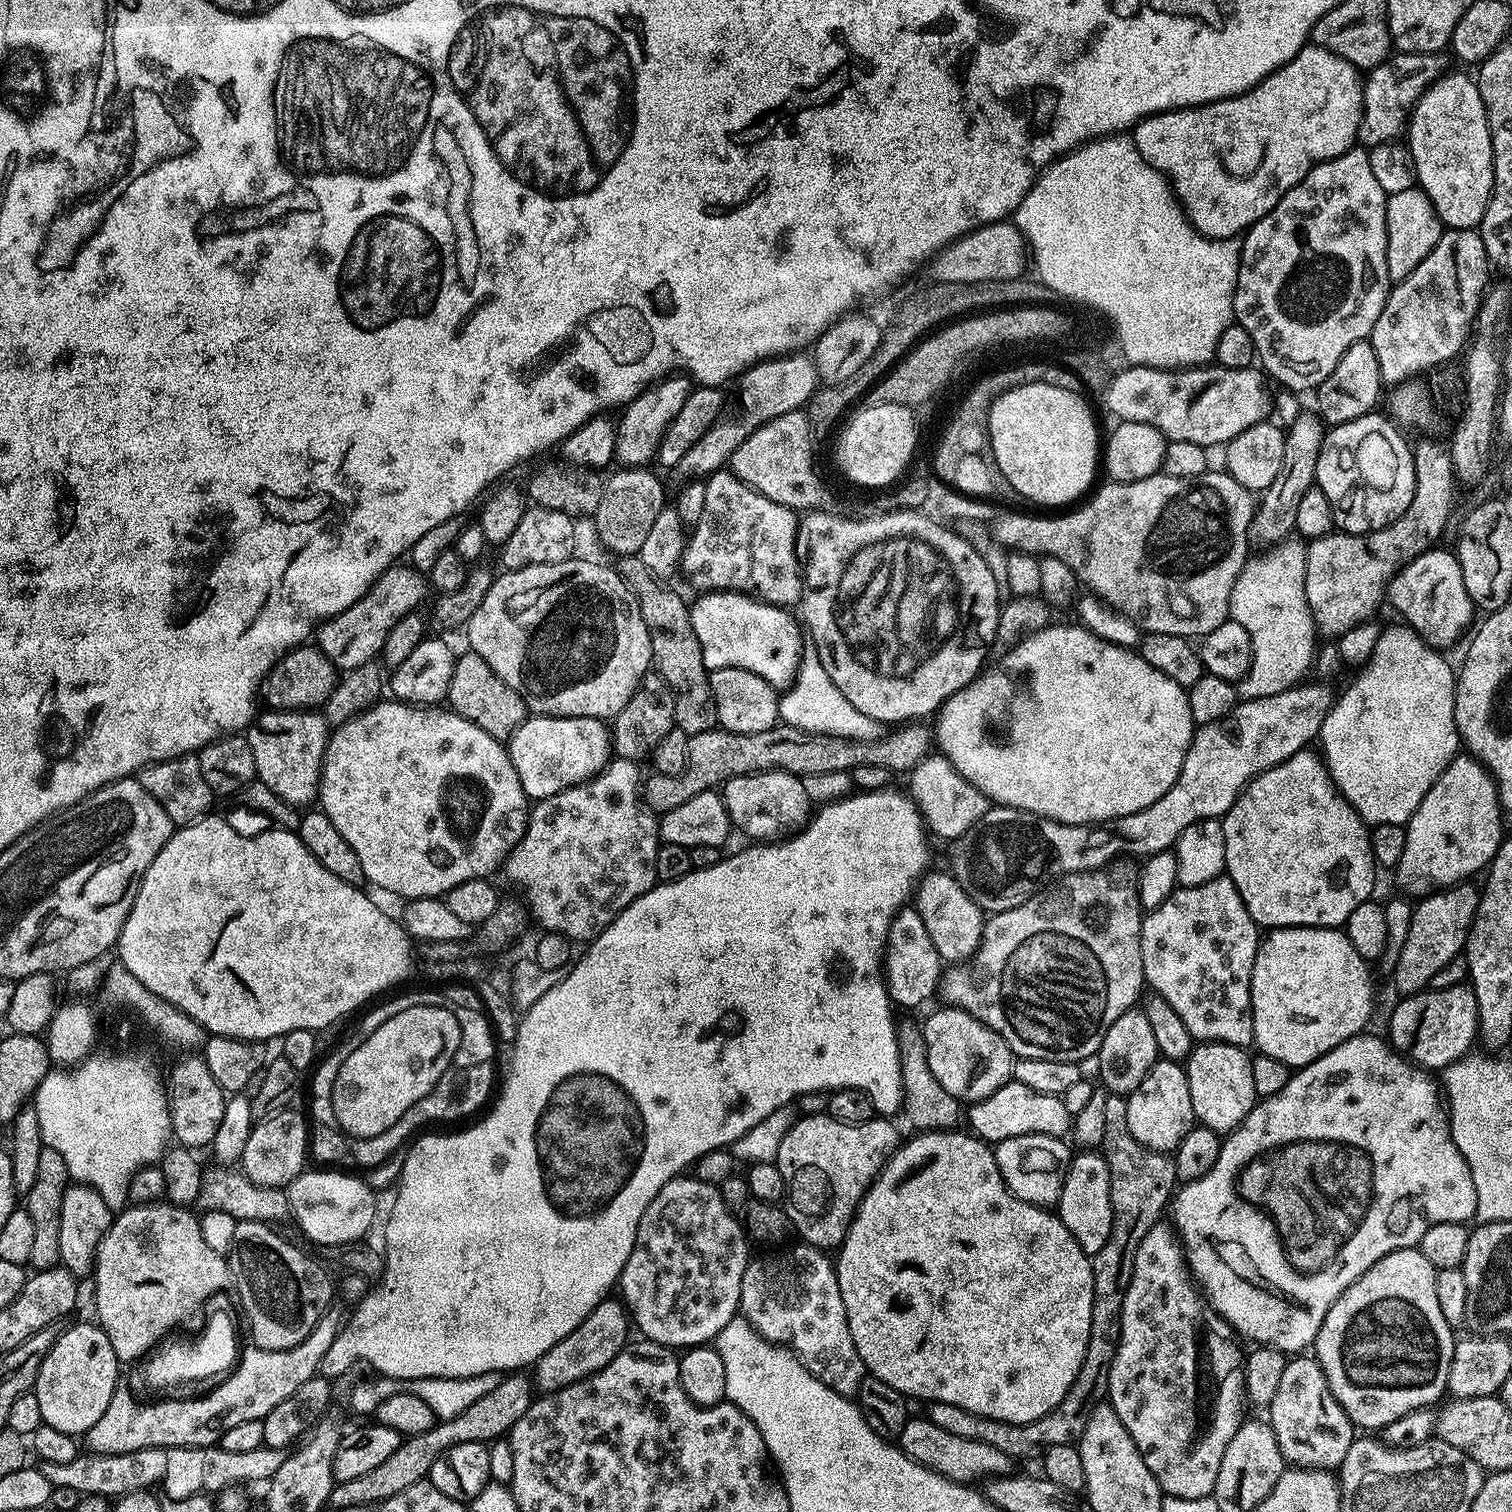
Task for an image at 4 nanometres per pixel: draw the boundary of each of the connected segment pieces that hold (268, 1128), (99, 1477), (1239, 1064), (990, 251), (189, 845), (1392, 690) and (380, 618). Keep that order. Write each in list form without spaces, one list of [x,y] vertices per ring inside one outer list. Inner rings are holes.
[[[283,1110],[279,1112],[275,1112],[272,1115],[265,1116],[264,1119],[261,1119],[259,1122],[253,1123],[252,1125],[252,1133],[250,1134],[250,1138],[246,1138],[246,1150],[242,1150],[242,1154],[240,1155],[238,1164],[242,1169],[242,1172],[245,1176],[248,1176],[249,1179],[253,1181],[253,1183],[260,1185],[261,1188],[281,1188],[283,1189],[285,1186],[289,1184],[294,1178],[298,1178],[300,1173],[305,1171],[306,1165],[304,1163],[309,1163],[310,1153],[308,1151],[308,1133],[310,1131],[309,1121],[306,1119],[304,1121],[304,1116],[300,1112],[292,1112],[293,1110]]]
[[[146,1447],[144,1450],[130,1451],[126,1454],[102,1455],[81,1452],[68,1463],[46,1463],[41,1461],[37,1468],[45,1474],[55,1489],[68,1488],[77,1495],[119,1498],[126,1493],[143,1492],[159,1485],[166,1474],[167,1449]]]
[[[1200,1042],[1189,1052],[1186,1071],[1190,1082],[1190,1102],[1194,1102],[1194,1114],[1203,1127],[1221,1134],[1227,1134],[1235,1130],[1244,1121],[1246,1114],[1250,1114],[1250,1110],[1258,1102],[1254,1090],[1254,1078],[1250,1075],[1251,1065],[1249,1053],[1233,1044]]]
[[[997,222],[983,224],[964,236],[957,237],[951,244],[941,248],[930,260],[926,267],[932,275],[931,279],[937,284],[946,282],[990,282],[991,280],[1015,280],[1026,264],[1026,245],[1015,223]]]
[[[215,814],[201,816],[192,824],[177,827],[162,850],[158,850],[158,858],[150,862],[146,874],[140,880],[140,889],[132,897],[132,908],[120,931],[119,963],[124,964],[126,970],[134,974],[142,986],[146,986],[146,990],[179,1012],[186,1013],[203,1031],[205,1028],[205,1033],[213,1036],[269,1042],[275,1036],[276,1039],[283,1038],[290,1030],[328,1028],[339,1016],[348,1016],[355,1008],[363,1009],[371,996],[394,987],[411,970],[412,958],[414,962],[414,944],[405,927],[399,921],[386,918],[369,901],[363,887],[347,884],[342,882],[342,878],[330,874],[330,870],[326,870],[326,866],[322,866],[322,862],[318,862],[310,850],[306,850],[295,831],[279,826],[269,829],[269,832],[260,832],[257,836],[243,836]]]
[[[1417,633],[1413,634],[1412,640],[1408,640],[1408,636],[1381,635],[1376,648],[1380,652],[1380,668],[1384,668],[1384,672],[1380,672],[1380,680],[1368,680],[1368,700],[1348,700],[1348,708],[1340,708],[1337,704],[1333,704],[1326,714],[1326,722],[1322,722],[1318,744],[1324,747],[1322,759],[1328,765],[1328,773],[1332,776],[1336,789],[1352,804],[1352,809],[1364,819],[1365,824],[1369,826],[1377,824],[1407,825],[1409,818],[1414,814],[1414,810],[1418,810],[1422,798],[1426,798],[1430,786],[1434,786],[1434,782],[1440,777],[1442,770],[1446,770],[1448,763],[1457,756],[1462,748],[1460,732],[1456,729],[1456,719],[1454,718],[1457,673],[1454,671],[1454,668],[1451,668],[1440,657],[1443,655],[1433,648],[1431,644],[1426,644]]]
[[[411,566],[387,568],[368,587],[368,593],[337,616],[329,616],[319,625],[314,640],[322,655],[338,670],[357,668],[377,659],[384,651],[384,643],[402,618],[415,611],[424,598],[426,580]]]

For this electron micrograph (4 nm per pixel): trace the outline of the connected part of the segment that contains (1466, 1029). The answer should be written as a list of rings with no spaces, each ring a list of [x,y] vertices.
[[[1455,984],[1449,988],[1432,988],[1405,995],[1396,1004],[1396,1009],[1392,1012],[1392,1017],[1388,1020],[1388,1036],[1386,1040],[1395,1051],[1407,1058],[1411,1063],[1425,1069],[1443,1070],[1461,1056],[1469,1055],[1472,1043],[1478,1040],[1478,1002],[1474,998],[1471,987],[1464,984]]]

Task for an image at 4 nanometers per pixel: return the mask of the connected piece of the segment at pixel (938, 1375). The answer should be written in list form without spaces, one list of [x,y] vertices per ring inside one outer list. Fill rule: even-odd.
[[[917,1131],[913,1140],[905,1139],[888,1157],[883,1170],[860,1199],[856,1215],[838,1249],[840,1257],[834,1260],[838,1290],[842,1290],[842,1306],[846,1306],[846,1322],[850,1326],[850,1338],[854,1338],[854,1350],[858,1350],[867,1375],[886,1382],[886,1386],[894,1386],[894,1390],[913,1401],[946,1402],[950,1406],[962,1406],[962,1410],[970,1410],[970,1414],[1011,1424],[1029,1424],[1060,1405],[1084,1365],[1094,1306],[1092,1261],[1082,1246],[1074,1242],[1074,1234],[1066,1230],[1055,1211],[1022,1202],[1009,1190],[998,1170],[996,1153],[985,1141],[975,1134],[960,1131]]]

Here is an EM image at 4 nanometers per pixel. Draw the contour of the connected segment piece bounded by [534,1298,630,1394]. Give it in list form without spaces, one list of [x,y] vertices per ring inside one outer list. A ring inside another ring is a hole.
[[[609,1298],[603,1300],[578,1327],[558,1346],[554,1346],[534,1365],[534,1384],[541,1393],[556,1392],[559,1388],[570,1386],[574,1382],[593,1376],[602,1370],[616,1357],[629,1343],[628,1328],[630,1332],[630,1317],[627,1307],[619,1299]]]

